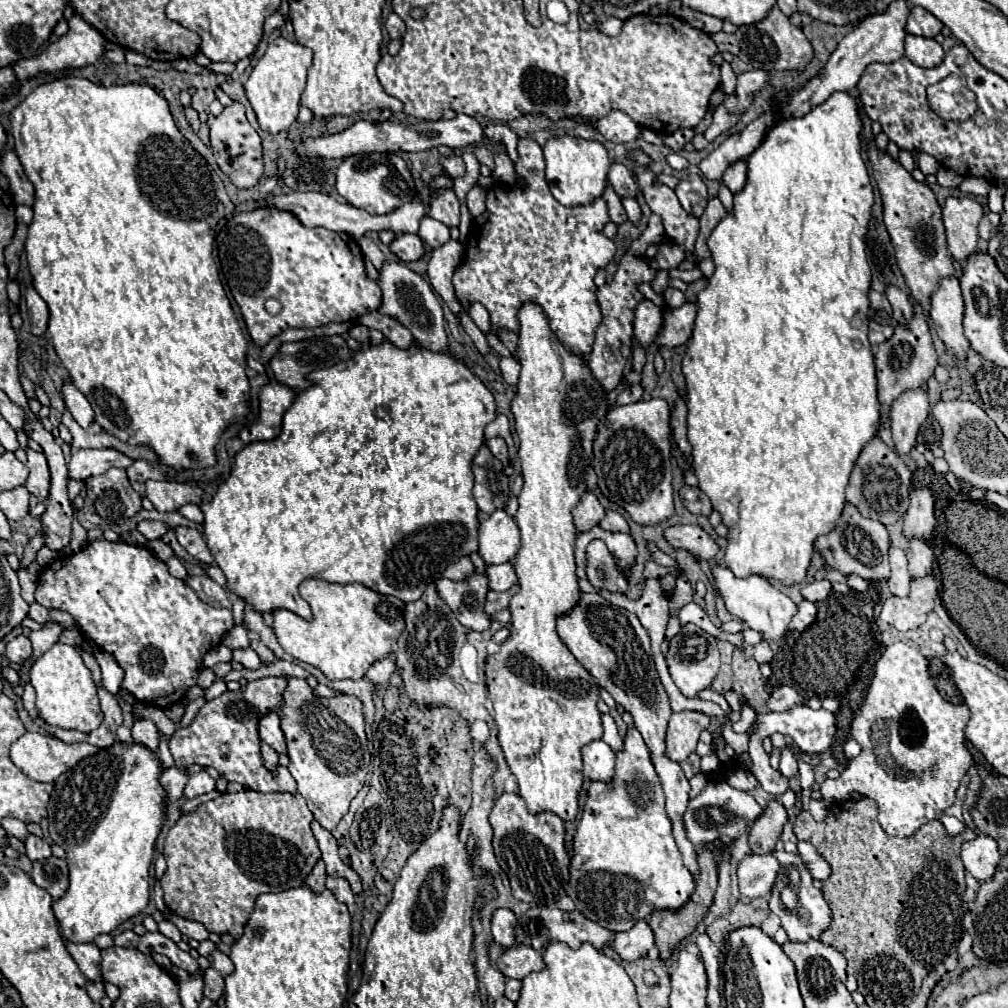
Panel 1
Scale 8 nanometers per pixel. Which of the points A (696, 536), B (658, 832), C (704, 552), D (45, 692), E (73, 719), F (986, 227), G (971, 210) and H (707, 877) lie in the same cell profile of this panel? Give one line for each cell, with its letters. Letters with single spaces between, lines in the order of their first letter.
A C
B
D E
F
G
H

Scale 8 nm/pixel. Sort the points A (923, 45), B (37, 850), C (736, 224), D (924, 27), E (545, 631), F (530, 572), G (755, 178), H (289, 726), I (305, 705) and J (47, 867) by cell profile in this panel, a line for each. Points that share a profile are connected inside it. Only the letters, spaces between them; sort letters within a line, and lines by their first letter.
A
B
C G
D
E F
H I
J

